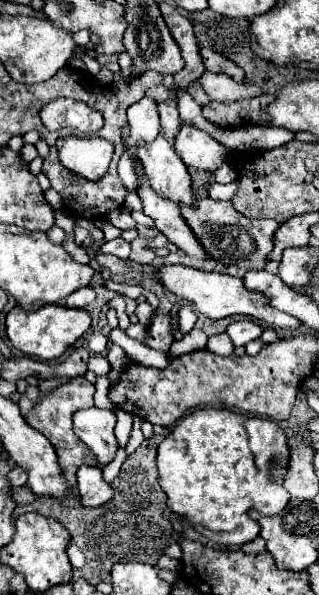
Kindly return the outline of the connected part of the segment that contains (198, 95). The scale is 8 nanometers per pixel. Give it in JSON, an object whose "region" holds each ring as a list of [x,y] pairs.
{"region":[[[193,81],[191,85],[189,85],[189,95],[199,103],[199,105],[207,105],[211,99],[207,97],[207,93],[203,91],[203,87],[201,87],[201,83],[199,81]]]}

